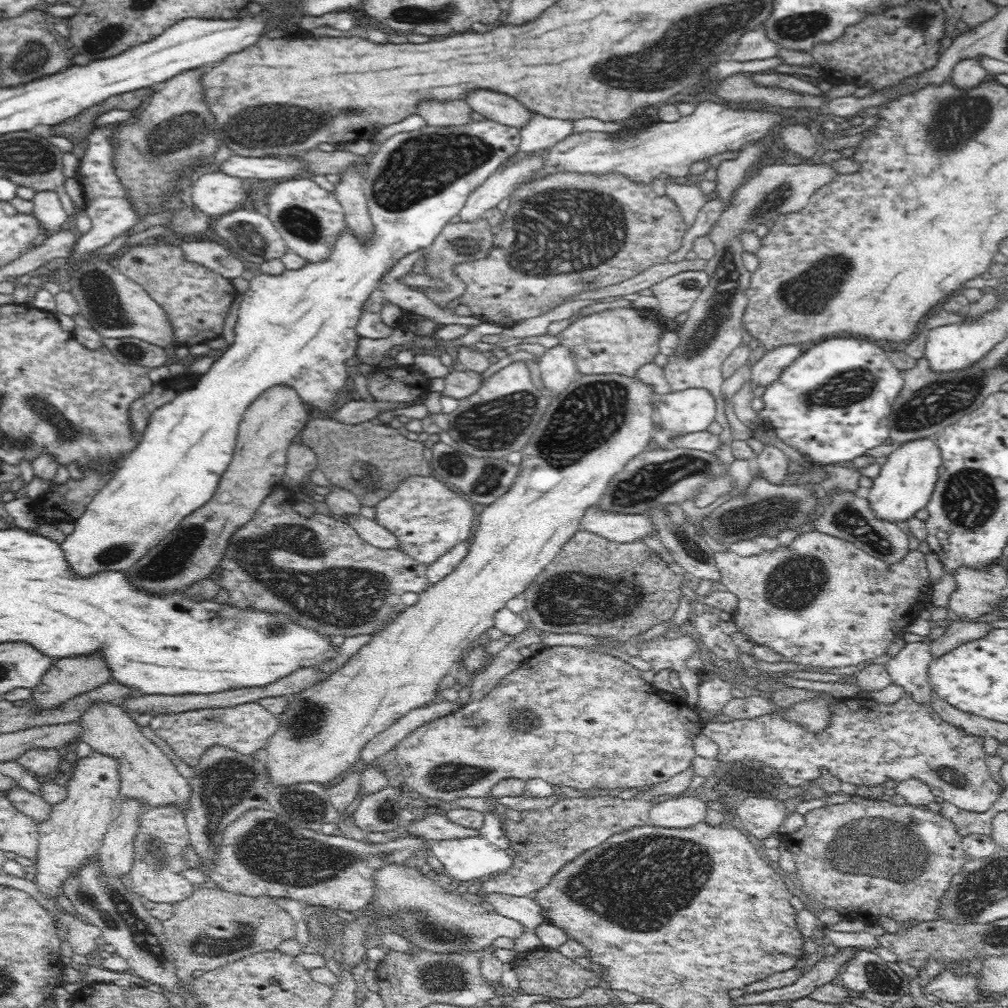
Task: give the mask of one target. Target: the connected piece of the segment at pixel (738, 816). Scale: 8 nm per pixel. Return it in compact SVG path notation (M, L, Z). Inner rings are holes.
M746 798L735 808L733 819L742 830L763 839L778 835L778 828L788 814L778 798Z

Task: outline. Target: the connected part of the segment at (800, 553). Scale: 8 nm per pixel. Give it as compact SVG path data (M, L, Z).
M807 531L800 533L790 544L783 546L778 545L772 550L764 550L758 555L741 556L731 550L724 550L724 552L715 552L714 558L717 567L720 571L721 581L719 587L733 593L738 600L738 606L732 613L734 624L741 632L748 636L748 640L761 644L762 646L769 646L778 654L782 654L785 658L796 664L802 664L806 667L816 668L842 668L844 666L858 666L864 664L869 660L876 660L878 656L886 654L889 646L894 643L894 640L902 636L904 628L911 624L914 620L915 613L924 608L924 603L929 600L932 592L931 580L928 577L929 572L926 565L926 557L919 549L909 549L906 556L899 562L884 562L878 560L873 556L858 548L852 542L847 540L830 536L829 534L822 534L822 532Z

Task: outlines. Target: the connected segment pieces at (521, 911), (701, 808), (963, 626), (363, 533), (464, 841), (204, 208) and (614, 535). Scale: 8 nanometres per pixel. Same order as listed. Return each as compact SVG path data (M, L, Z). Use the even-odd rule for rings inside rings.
M492 892L482 894L477 900L479 903L489 902L498 914L513 918L522 924L525 929L524 938L528 942L516 942L518 953L520 950L528 950L529 953L532 953L537 949L544 948L543 943L538 942L536 928L545 923L545 918L542 915L542 907L534 900L533 896L514 896Z
M674 796L649 810L649 824L666 828L690 827L706 818L710 804L698 796Z
M952 621L951 626L944 630L944 633L937 640L930 641L931 653L934 658L941 657L950 652L951 649L958 648L962 644L986 636L992 630L990 623L978 621Z
M342 515L346 523L372 546L380 549L396 549L398 548L398 539L391 534L386 528L380 526L372 520L368 520L364 516L358 515Z
M480 834L468 838L452 838L452 840L426 840L426 847L430 849L430 856L434 856L444 864L441 877L462 881L483 880L505 871L512 866L513 858L504 849L498 848Z
M222 171L202 174L190 188L195 206L211 219L236 211L247 195L241 178L230 177Z
M598 504L585 513L581 530L615 543L632 543L644 536L654 536L657 532L648 516L606 511Z

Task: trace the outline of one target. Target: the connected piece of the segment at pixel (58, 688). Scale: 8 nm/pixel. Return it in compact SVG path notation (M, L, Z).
M98 654L82 656L82 658L62 658L62 660L56 660L54 666L51 666L46 671L42 680L32 688L32 706L34 706L36 710L52 710L54 707L68 702L75 696L108 683L110 678L112 678L112 676L110 676L110 670L108 670L106 664L102 664L102 658L100 658Z

